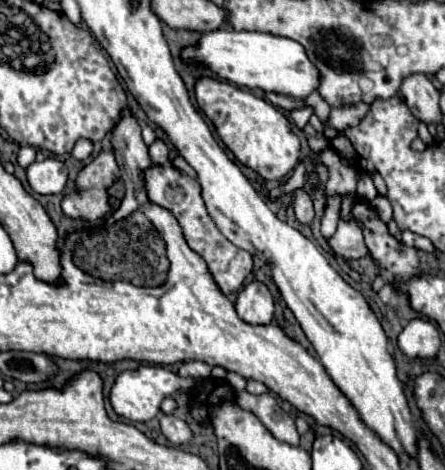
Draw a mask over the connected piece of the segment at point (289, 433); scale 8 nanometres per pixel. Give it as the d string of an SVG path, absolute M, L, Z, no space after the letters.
M240 391L240 393L236 393L236 403L242 409L252 411L278 441L298 445L300 435L296 431L294 419L280 409L280 405L276 403L276 399L270 393L252 395L248 391Z

